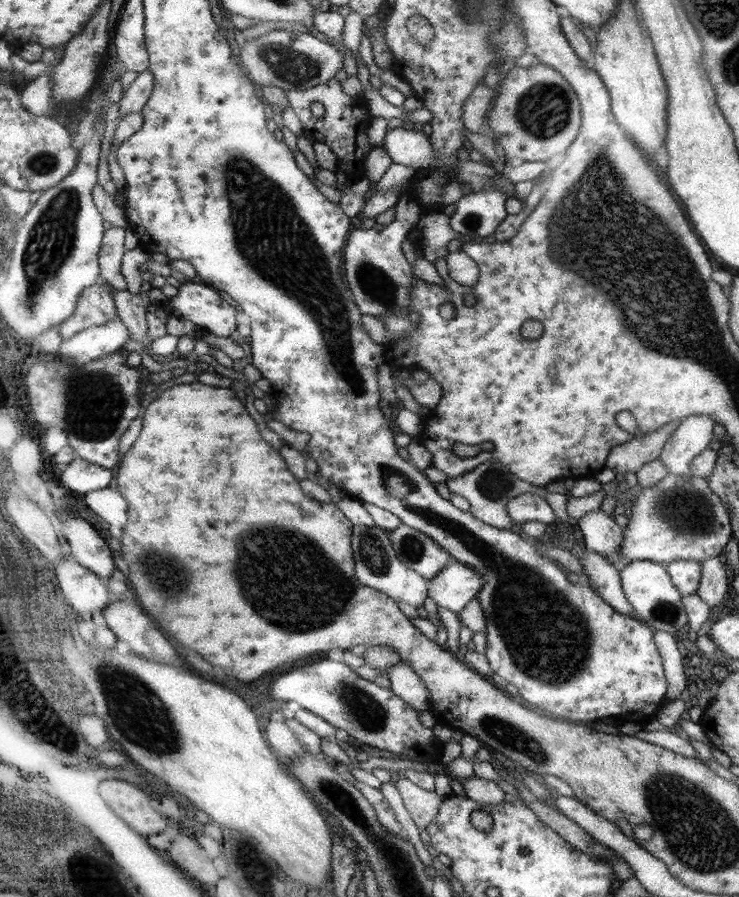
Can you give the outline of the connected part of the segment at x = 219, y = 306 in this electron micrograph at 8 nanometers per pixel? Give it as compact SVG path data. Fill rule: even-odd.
M185 281L178 286L174 296L167 298L160 305L167 307L171 315L190 320L201 331L207 331L215 336L226 337L235 330L235 309L223 301L217 291L205 284Z

